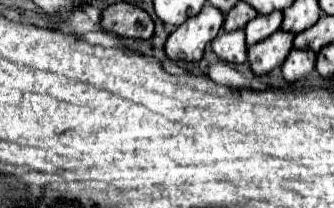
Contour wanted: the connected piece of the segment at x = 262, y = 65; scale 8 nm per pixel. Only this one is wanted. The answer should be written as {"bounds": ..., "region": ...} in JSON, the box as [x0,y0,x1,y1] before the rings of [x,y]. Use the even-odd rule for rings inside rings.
{"bounds":[248,30,294,76],"region":[[[278,30],[270,38],[250,46],[248,62],[250,62],[252,72],[256,76],[264,76],[264,74],[270,74],[274,68],[282,66],[286,56],[292,50],[292,40],[294,40],[294,34]]]}

